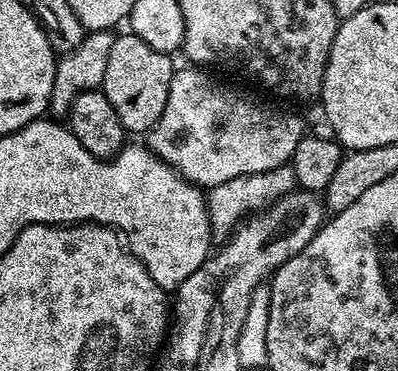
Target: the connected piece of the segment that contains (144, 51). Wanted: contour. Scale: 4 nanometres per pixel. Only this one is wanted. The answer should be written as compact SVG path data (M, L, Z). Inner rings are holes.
M132 34L124 35L118 35L114 39L111 50L107 54L107 74L103 74L100 91L105 93L107 102L111 102L115 114L119 114L119 122L125 127L126 133L148 134L157 125L159 118L163 118L163 106L167 106L167 94L171 90L171 78L175 71L174 57L167 52L151 50L151 46L143 42L143 38Z

